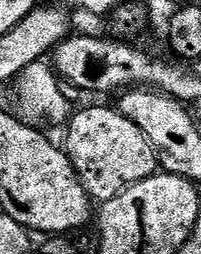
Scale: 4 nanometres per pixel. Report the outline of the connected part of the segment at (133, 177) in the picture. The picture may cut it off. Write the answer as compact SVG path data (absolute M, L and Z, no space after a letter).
M116 107L77 110L70 118L63 147L73 163L73 169L83 182L89 199L104 202L115 198L135 182L152 176L158 171L159 161L153 144Z

